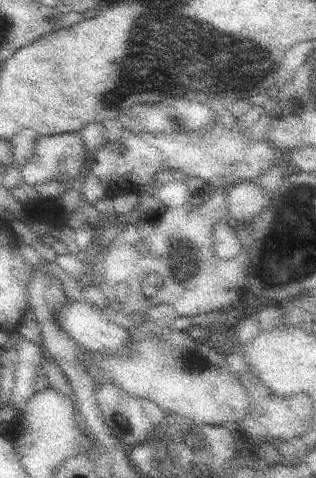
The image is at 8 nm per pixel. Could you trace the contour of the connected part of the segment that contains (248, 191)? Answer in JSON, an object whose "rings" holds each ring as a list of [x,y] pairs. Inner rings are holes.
{"rings":[[[258,182],[234,183],[228,192],[230,216],[241,223],[253,222],[268,205],[268,194]]]}

